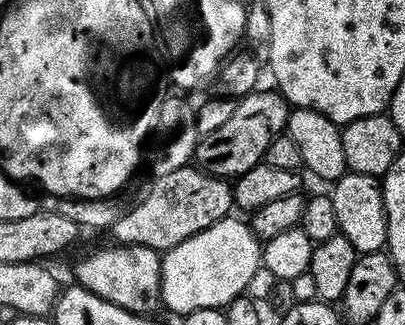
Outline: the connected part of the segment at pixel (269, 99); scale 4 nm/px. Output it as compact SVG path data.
M258 89L243 96L236 104L236 109L230 120L222 125L214 134L203 136L196 144L194 156L195 166L229 181L252 169L254 165L263 162L265 153L272 141L285 132L290 114L290 104L283 95L274 89L263 91Z

